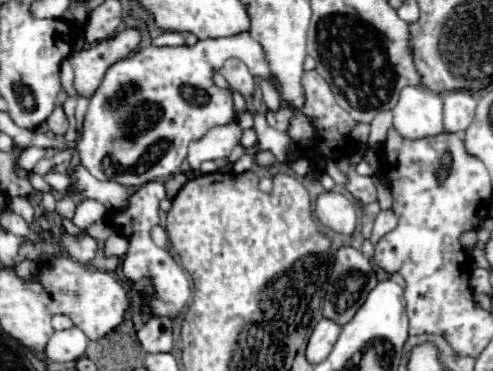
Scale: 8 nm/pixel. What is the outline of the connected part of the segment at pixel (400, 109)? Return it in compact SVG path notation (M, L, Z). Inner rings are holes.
M404 88L392 112L394 128L404 138L416 140L442 132L442 96L432 90Z

